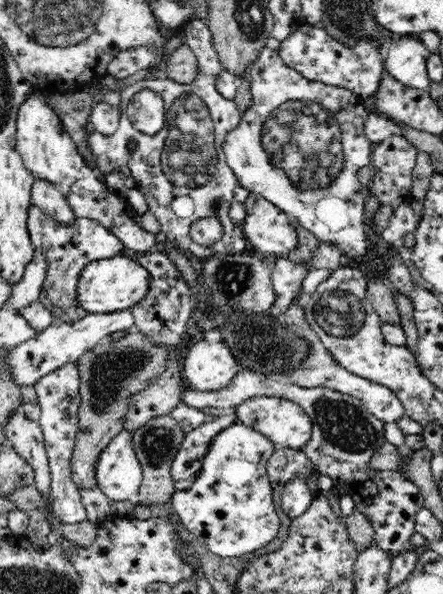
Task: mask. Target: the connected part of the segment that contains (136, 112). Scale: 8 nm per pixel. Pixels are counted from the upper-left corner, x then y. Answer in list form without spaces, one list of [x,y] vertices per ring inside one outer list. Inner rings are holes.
[[[143,95],[133,98],[125,114],[138,132],[147,136],[165,132],[165,107],[160,97]]]

